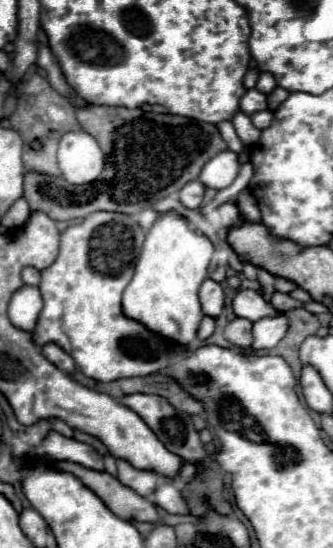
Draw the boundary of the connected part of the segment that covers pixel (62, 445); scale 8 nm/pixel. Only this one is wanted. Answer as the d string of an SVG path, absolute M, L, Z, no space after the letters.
M50 432L46 436L46 440L42 444L42 452L48 454L50 458L56 458L56 460L74 462L74 464L80 464L84 468L104 472L104 460L92 446L82 444L78 440L72 440L72 438L64 438L58 432Z

